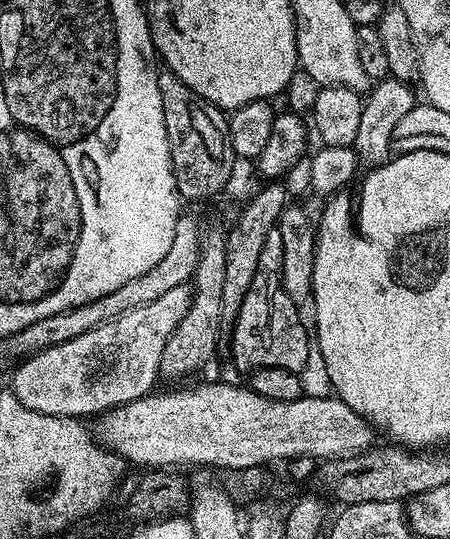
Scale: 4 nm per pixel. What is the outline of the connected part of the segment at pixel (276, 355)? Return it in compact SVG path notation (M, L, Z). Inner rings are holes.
M272 230L262 248L258 270L253 283L240 300L240 312L232 327L232 359L240 367L277 367L300 372L306 365L310 331L300 320L301 308L286 293L282 285L282 237L279 230Z

